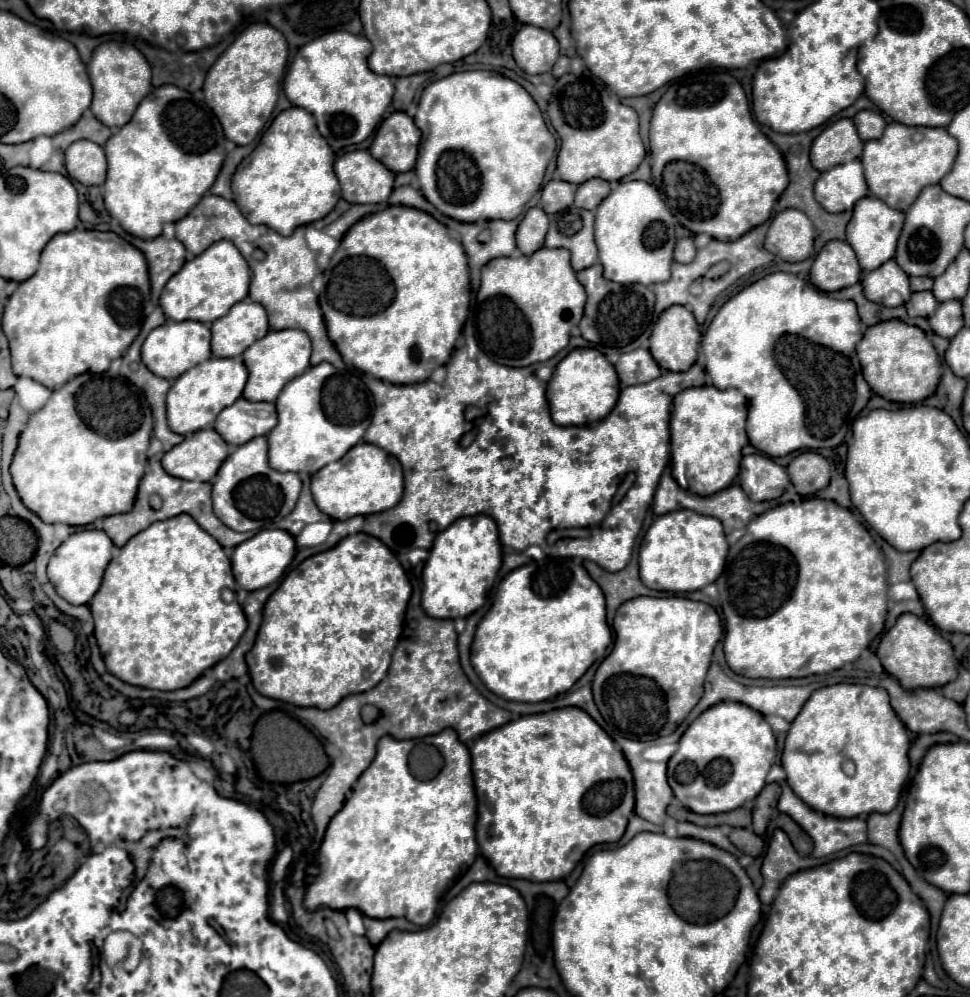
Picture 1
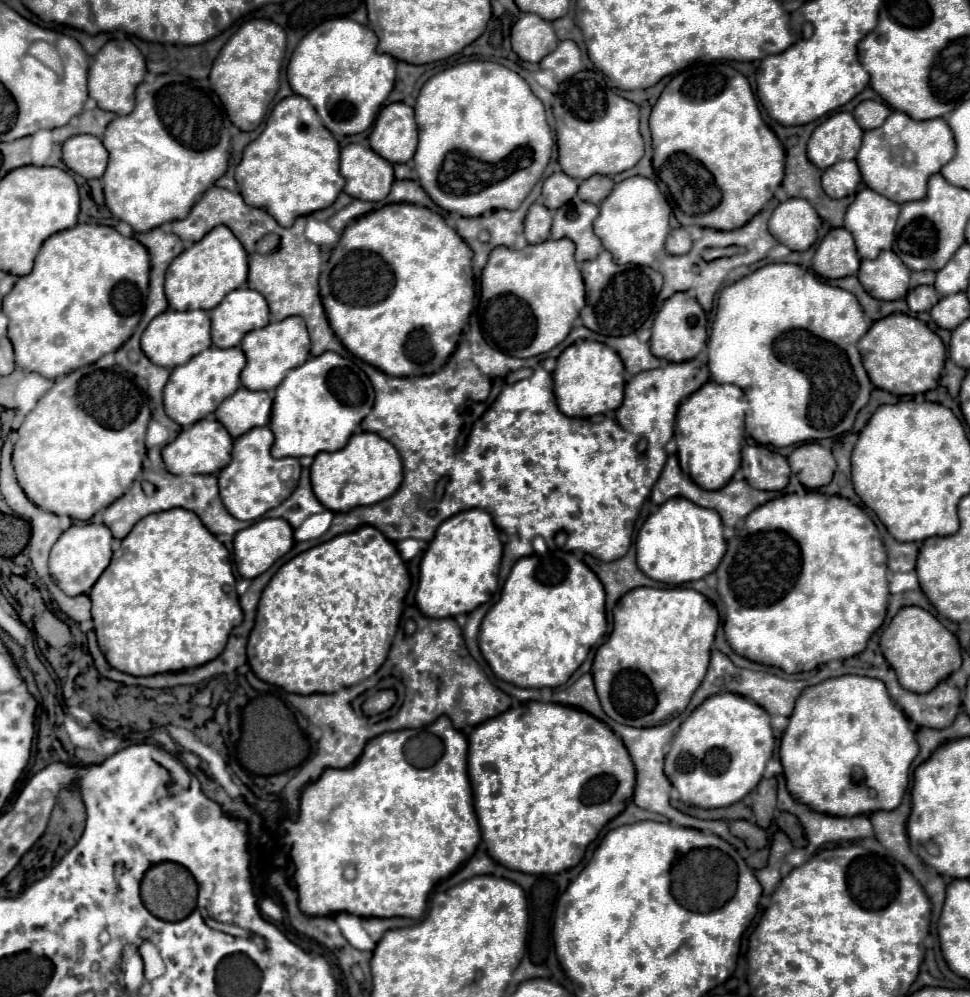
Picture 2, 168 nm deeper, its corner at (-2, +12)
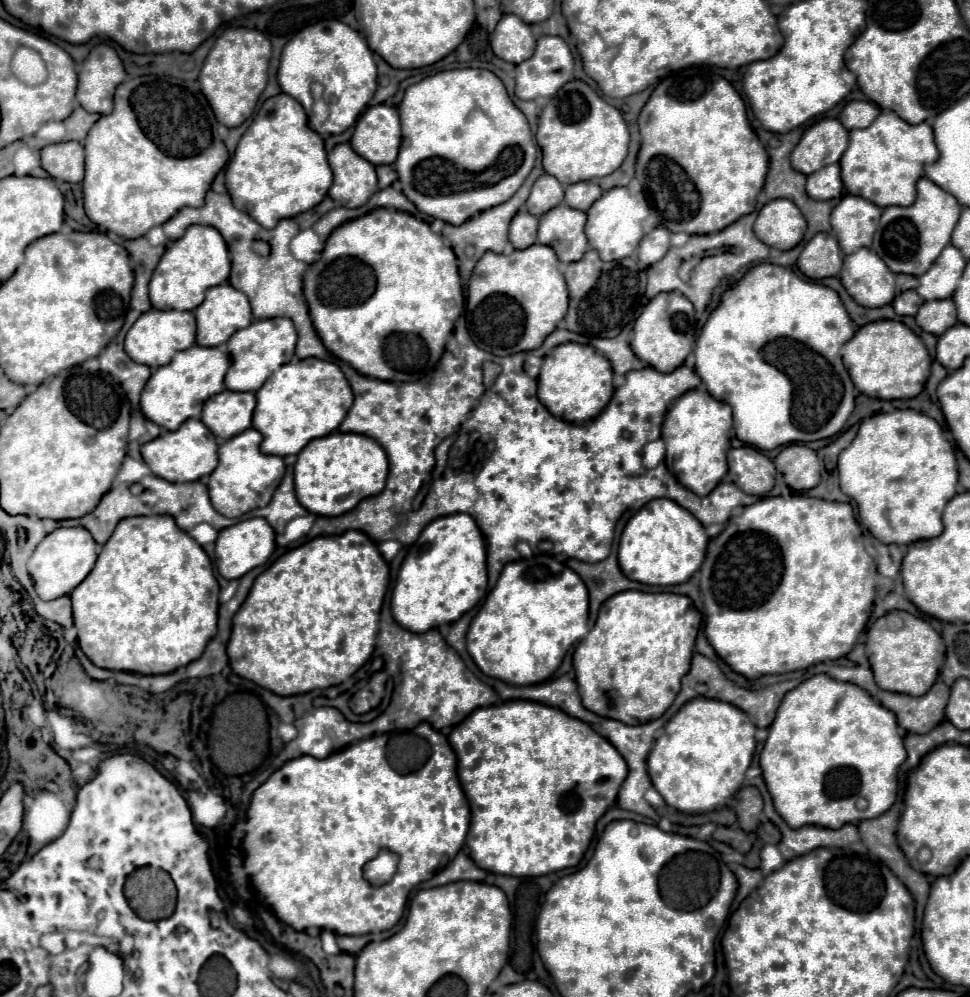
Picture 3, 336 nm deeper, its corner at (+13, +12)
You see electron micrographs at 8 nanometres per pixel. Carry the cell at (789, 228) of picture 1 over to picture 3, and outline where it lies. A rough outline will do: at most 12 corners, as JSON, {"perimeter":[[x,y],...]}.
{"perimeter":[[792,200],[764,204],[754,234],[776,250],[792,250],[806,220]]}

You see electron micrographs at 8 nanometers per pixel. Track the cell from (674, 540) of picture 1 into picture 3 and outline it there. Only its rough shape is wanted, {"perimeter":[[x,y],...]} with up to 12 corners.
{"perimeter":[[656,498],[628,520],[618,562],[650,586],[702,566],[704,526]]}

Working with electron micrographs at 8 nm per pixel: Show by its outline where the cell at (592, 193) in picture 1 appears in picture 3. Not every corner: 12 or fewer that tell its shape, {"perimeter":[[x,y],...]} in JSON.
{"perimeter":[[596,180],[570,184],[564,202],[588,210],[600,198]]}

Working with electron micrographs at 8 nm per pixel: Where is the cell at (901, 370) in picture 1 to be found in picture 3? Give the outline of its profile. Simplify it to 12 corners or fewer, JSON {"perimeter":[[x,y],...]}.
{"perimeter":[[876,320],[844,344],[854,386],[918,396],[932,364],[906,324]]}

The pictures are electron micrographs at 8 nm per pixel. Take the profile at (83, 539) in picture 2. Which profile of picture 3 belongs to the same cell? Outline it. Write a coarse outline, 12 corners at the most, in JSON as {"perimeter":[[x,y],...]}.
{"perimeter":[[84,526],[56,528],[28,572],[42,600],[68,596],[94,568]]}

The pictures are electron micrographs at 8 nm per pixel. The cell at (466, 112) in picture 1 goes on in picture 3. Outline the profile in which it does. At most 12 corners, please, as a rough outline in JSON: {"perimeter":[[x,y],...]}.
{"perimeter":[[490,70],[406,90],[396,172],[458,226],[534,166],[528,120]]}

